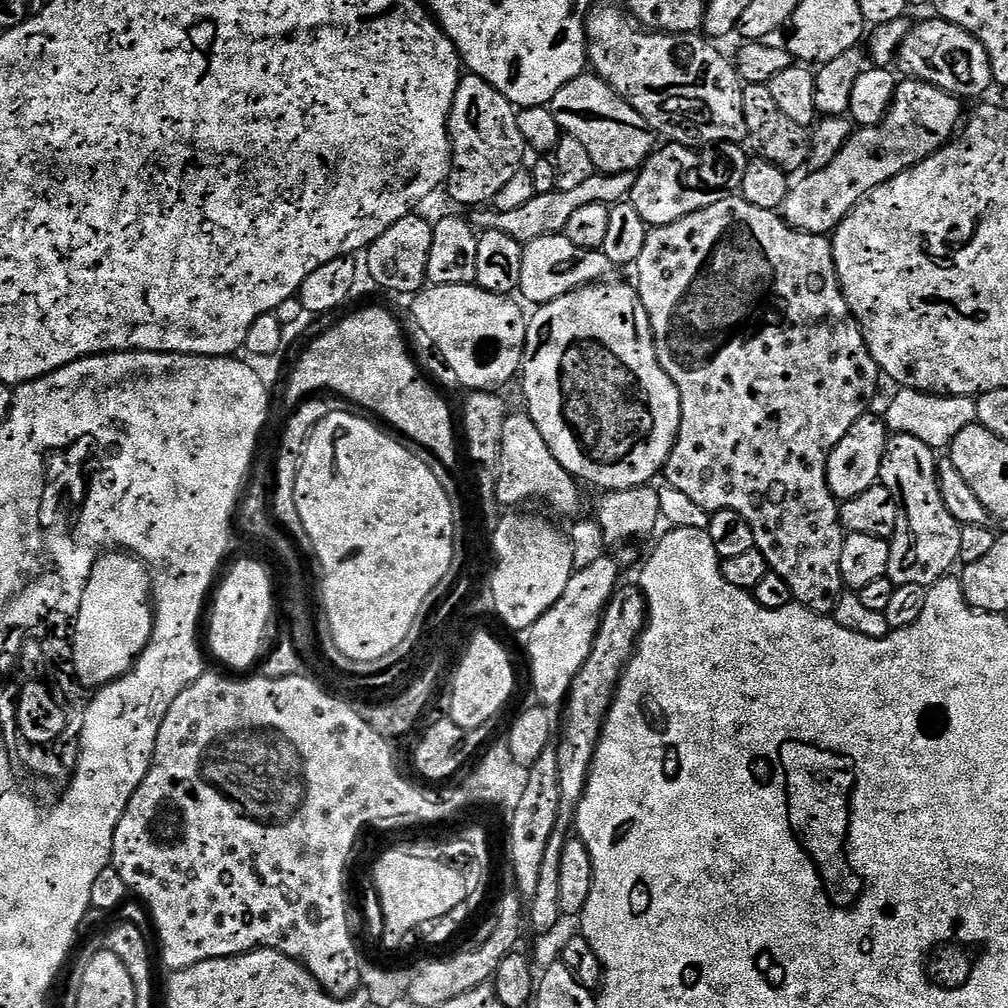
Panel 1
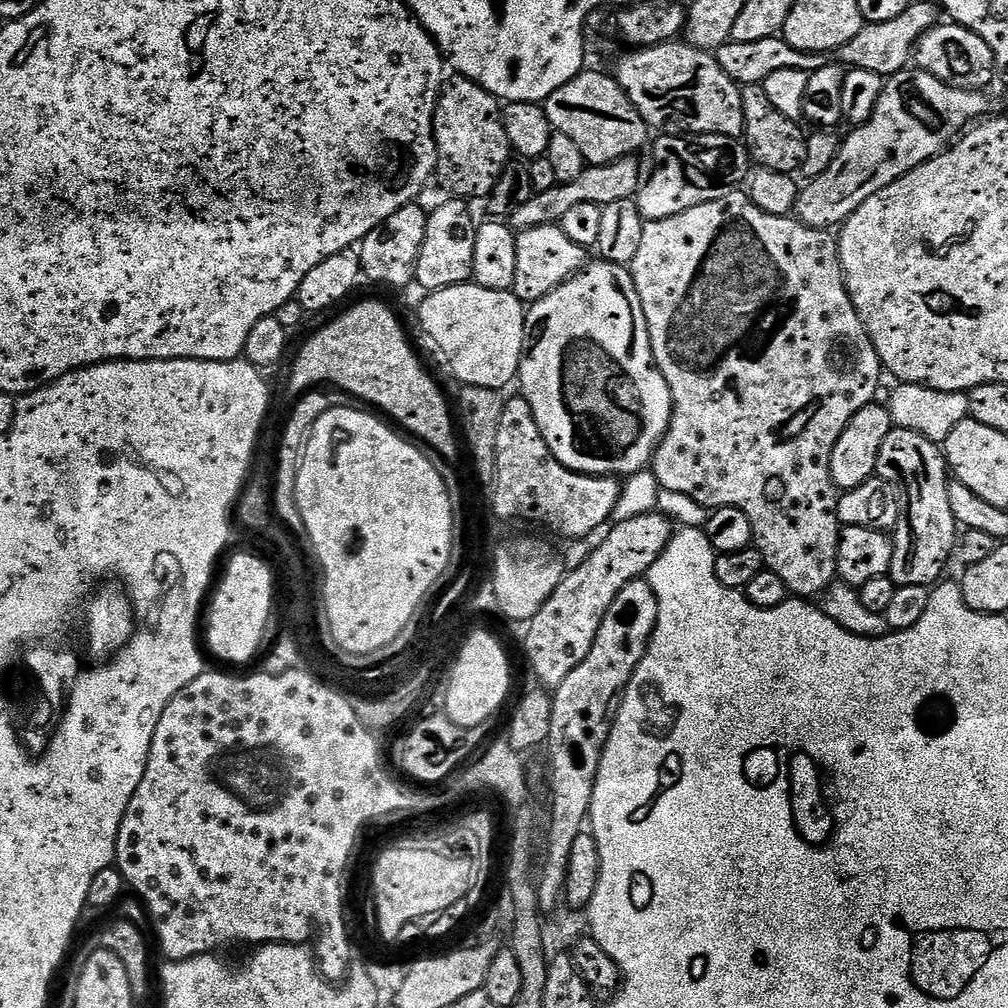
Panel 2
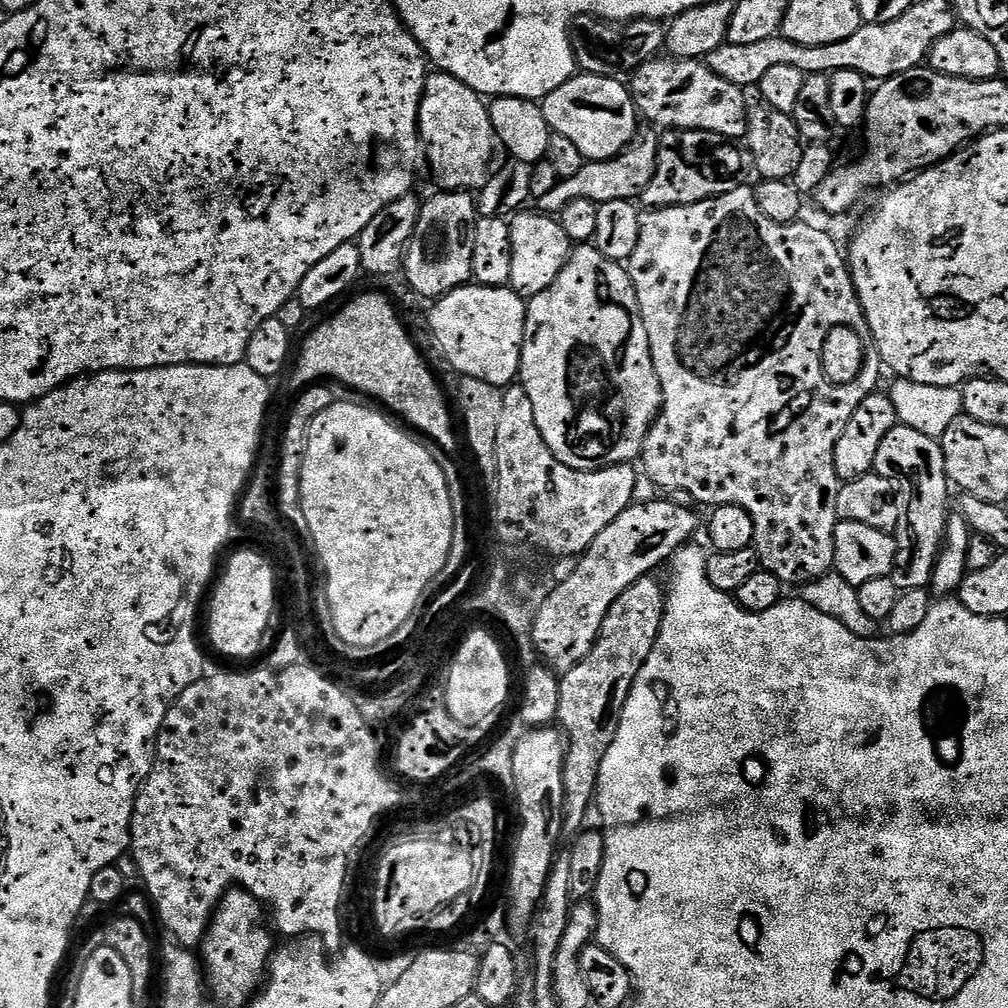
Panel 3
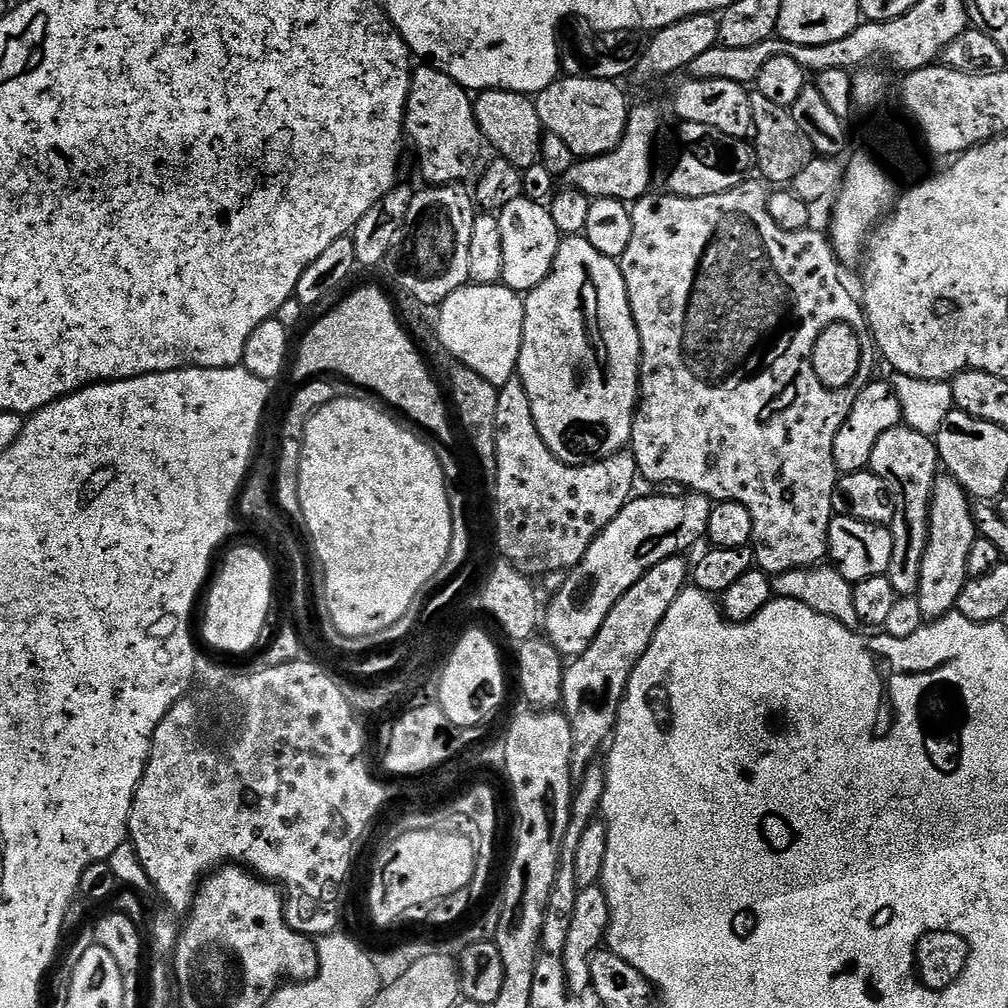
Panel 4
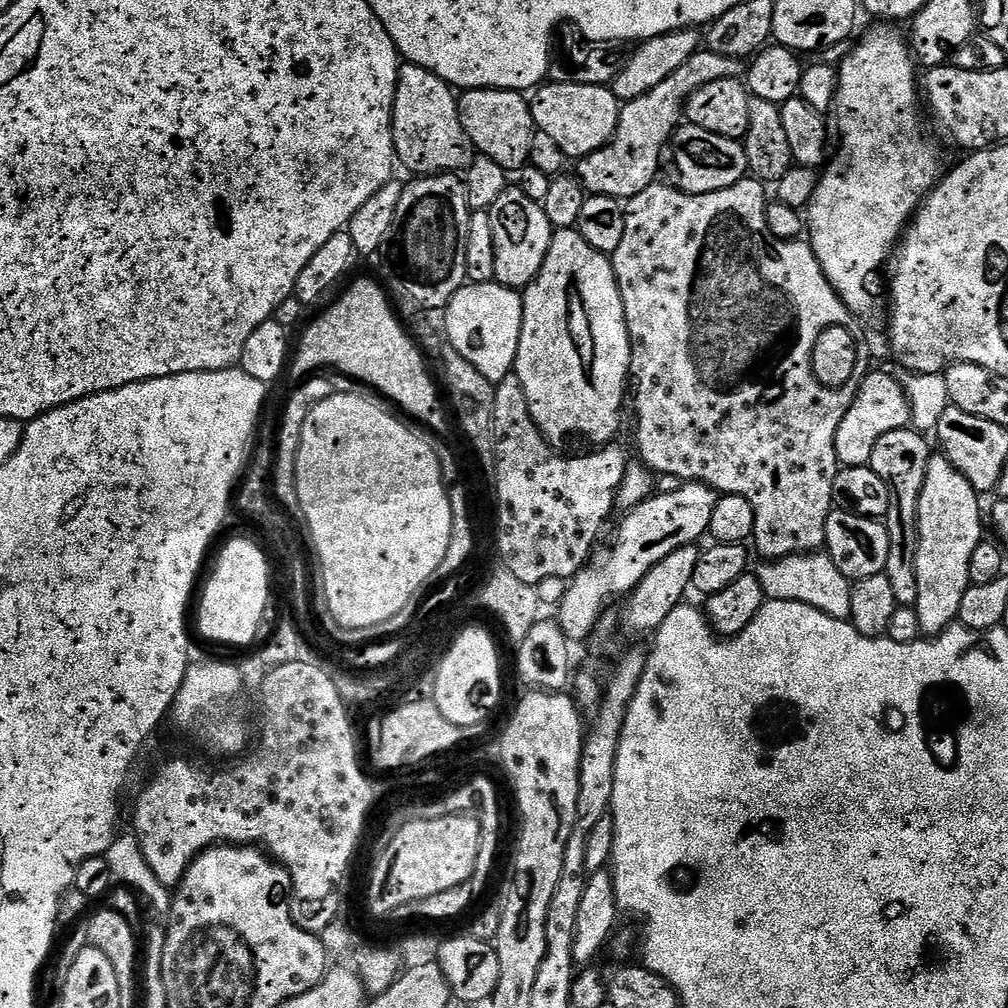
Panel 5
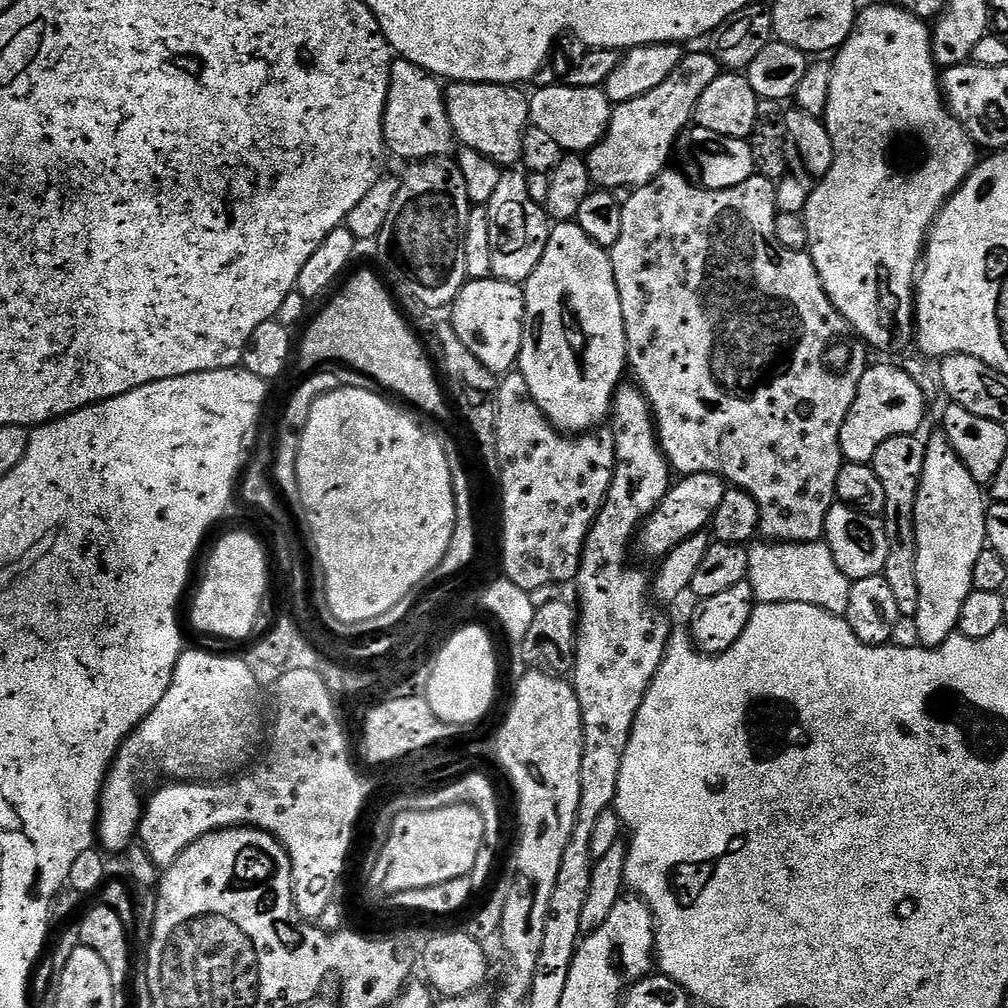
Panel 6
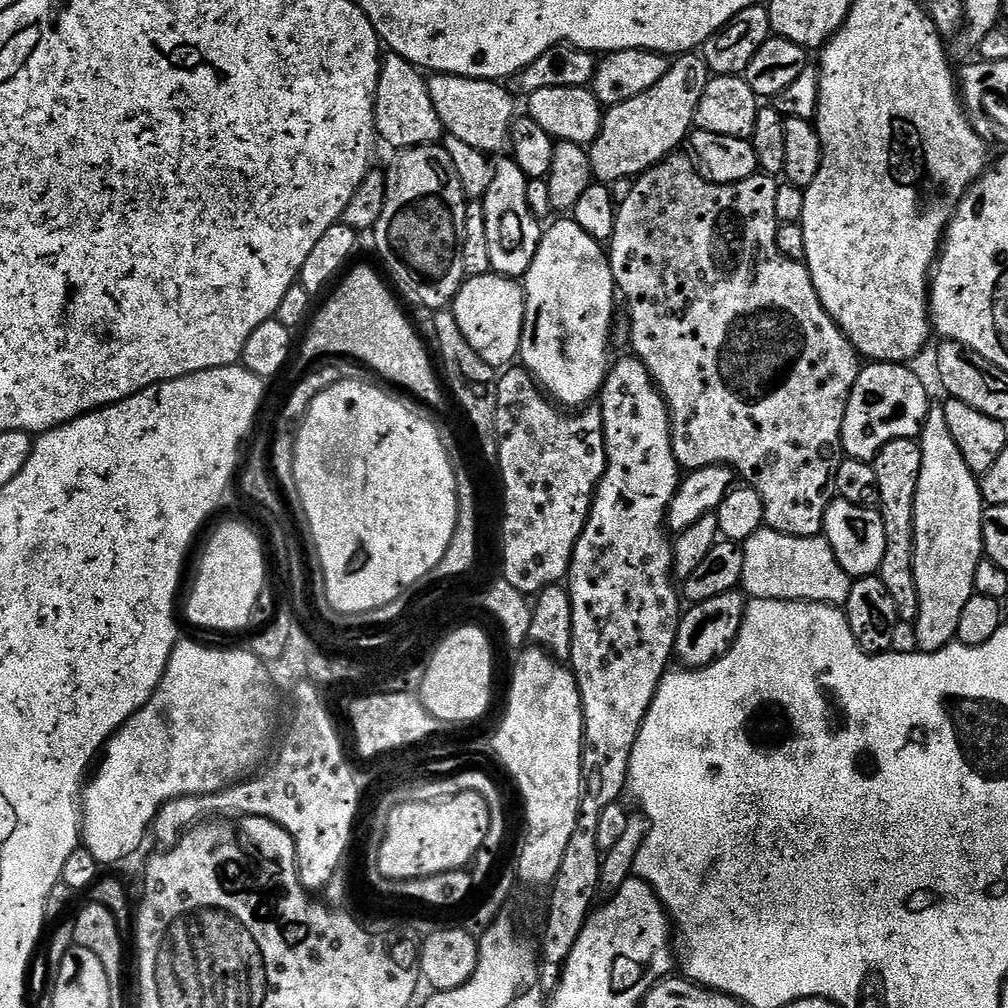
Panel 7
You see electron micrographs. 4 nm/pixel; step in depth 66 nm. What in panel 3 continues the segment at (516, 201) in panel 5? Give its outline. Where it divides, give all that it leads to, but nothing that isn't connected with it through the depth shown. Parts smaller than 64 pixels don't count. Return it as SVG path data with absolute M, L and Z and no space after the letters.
M539 211L520 212L511 217L510 246L512 247L512 265L510 266L510 282L507 287L517 292L524 301L532 300L542 290L546 290L558 278L562 266L566 266L572 255L574 241L562 230L559 219L541 214Z

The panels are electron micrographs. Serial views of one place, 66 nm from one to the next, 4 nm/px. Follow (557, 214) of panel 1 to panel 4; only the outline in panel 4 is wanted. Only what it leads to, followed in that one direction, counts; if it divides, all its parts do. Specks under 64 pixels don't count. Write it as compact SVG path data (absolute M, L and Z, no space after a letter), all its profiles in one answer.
M633 107L628 114L628 126L624 138L613 152L604 156L577 159L572 169L562 178L568 188L576 188L592 200L622 200L635 202L643 196L649 195L652 184L652 147L656 144L656 135L660 132L660 116L652 108Z

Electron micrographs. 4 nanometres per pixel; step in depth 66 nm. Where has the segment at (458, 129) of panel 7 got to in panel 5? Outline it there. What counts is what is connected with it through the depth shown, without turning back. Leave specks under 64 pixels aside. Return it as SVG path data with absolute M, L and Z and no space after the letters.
M469 88L459 97L462 126L473 149L494 158L509 174L529 167L532 136L538 130L532 123L532 106L523 91L511 88Z

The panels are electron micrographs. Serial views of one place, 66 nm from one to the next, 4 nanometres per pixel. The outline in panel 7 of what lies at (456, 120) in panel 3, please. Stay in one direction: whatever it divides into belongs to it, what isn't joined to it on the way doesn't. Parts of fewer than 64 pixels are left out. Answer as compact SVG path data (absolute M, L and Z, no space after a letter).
M388 54L381 59L378 90L376 91L376 135L395 150L434 144L441 139L444 127L430 100L425 73L406 58Z

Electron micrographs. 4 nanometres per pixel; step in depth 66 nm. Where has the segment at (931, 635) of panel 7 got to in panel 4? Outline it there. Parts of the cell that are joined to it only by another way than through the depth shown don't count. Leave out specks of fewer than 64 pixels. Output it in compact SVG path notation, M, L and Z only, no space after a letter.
M939 475L932 491L927 548L923 555L922 577L919 579L917 592L925 621L931 622L953 611L958 596L969 579L966 561L978 535L973 511L971 497L965 489L952 476Z

